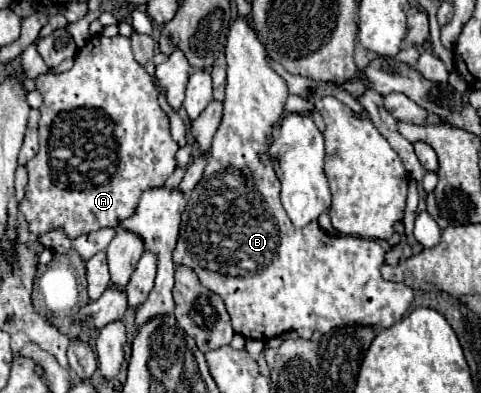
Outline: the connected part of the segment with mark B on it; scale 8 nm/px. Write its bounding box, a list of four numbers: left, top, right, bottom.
[174,19,414,341]

